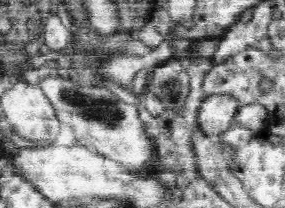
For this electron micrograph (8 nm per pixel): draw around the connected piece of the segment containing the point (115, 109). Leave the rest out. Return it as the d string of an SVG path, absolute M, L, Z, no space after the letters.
M63 73L57 77L45 77L40 85L56 107L60 121L60 133L53 145L86 146L92 152L114 161L126 172L142 175L153 170L148 166L148 161L154 155L154 147L139 118L139 106L118 100L106 88L79 86Z

